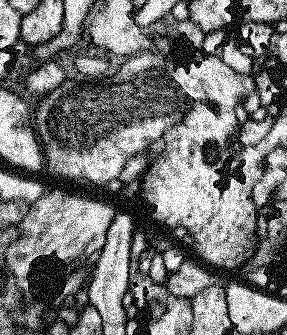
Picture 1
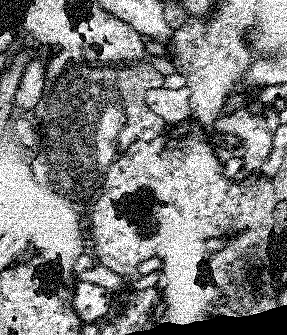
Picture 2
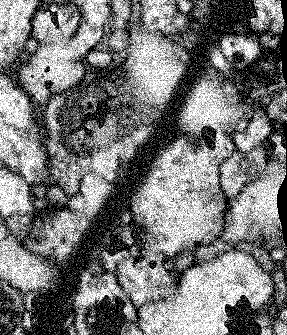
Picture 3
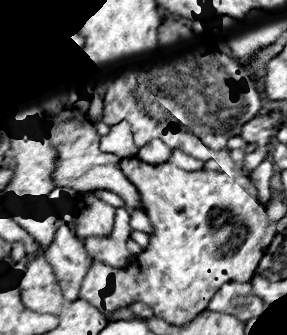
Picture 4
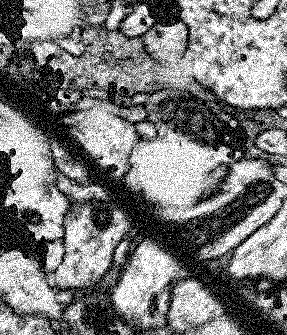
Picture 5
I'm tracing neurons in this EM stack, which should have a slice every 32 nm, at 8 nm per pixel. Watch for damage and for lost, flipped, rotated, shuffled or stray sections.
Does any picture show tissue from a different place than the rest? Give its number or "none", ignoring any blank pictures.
5

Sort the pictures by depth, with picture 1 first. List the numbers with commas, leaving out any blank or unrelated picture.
1, 2, 3, 4

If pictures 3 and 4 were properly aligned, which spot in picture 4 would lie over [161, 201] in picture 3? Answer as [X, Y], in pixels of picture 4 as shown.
[171, 270]

